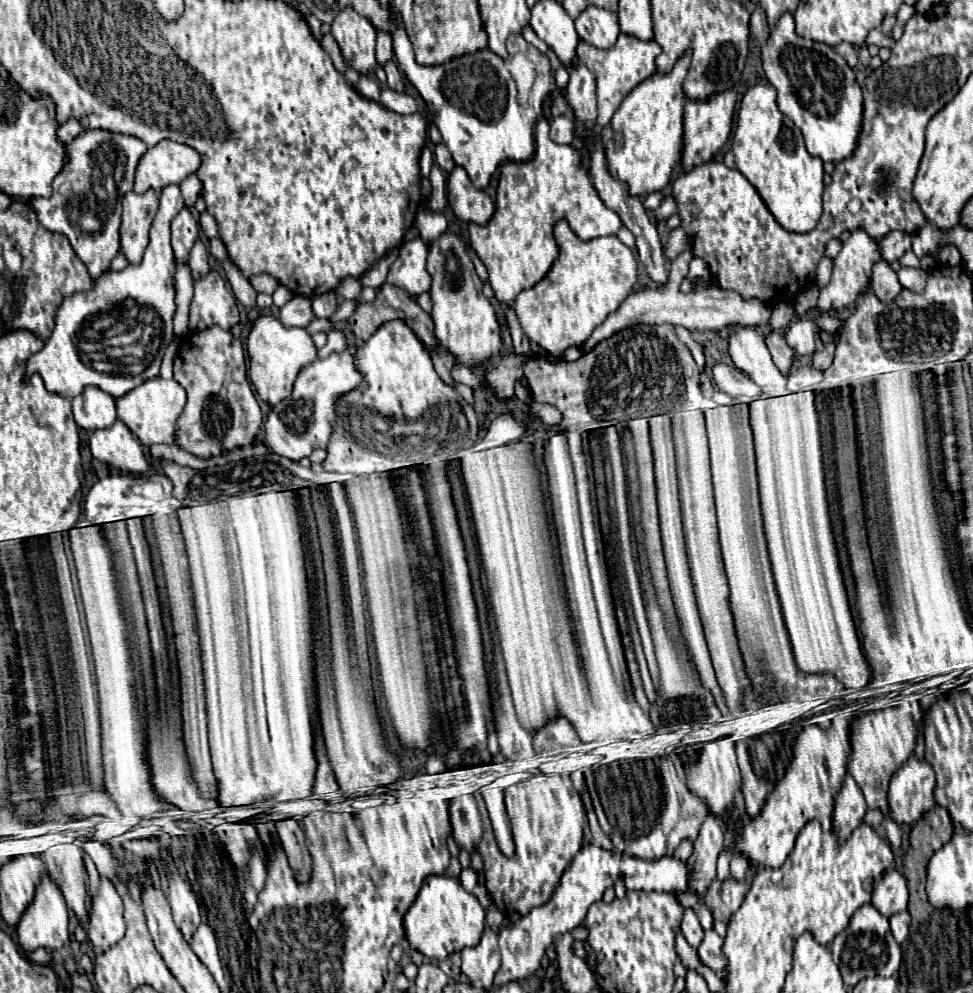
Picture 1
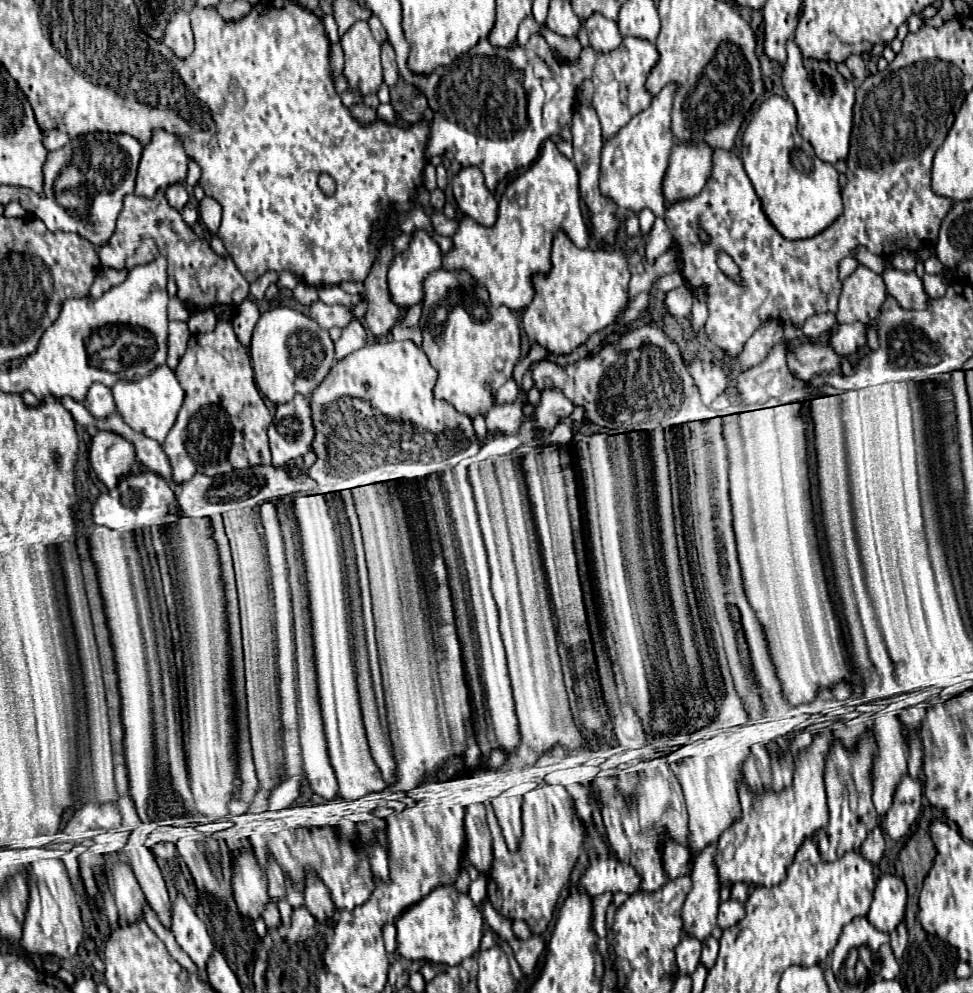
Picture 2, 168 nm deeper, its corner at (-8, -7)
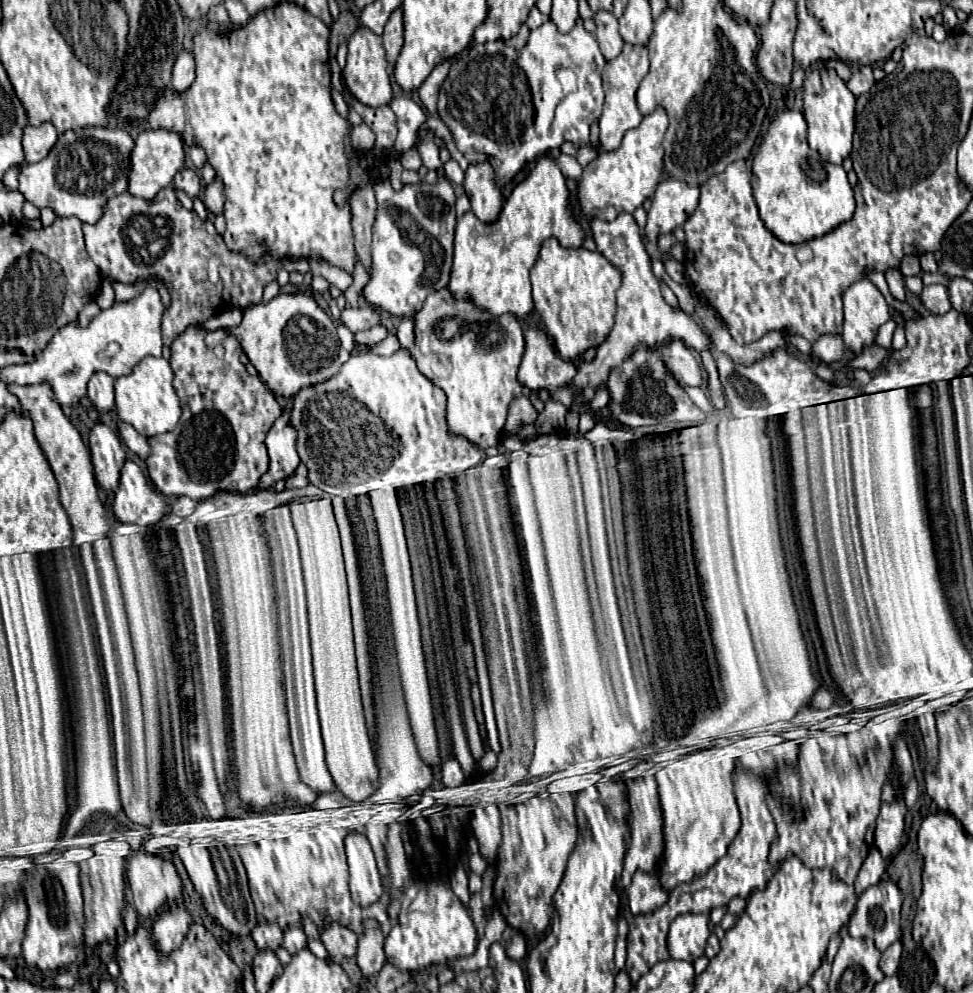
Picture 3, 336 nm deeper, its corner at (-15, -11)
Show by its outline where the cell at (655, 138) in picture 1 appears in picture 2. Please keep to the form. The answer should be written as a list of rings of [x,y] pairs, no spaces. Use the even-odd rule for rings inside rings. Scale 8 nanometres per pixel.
[[[666,85],[658,95],[652,97],[648,109],[638,113],[612,139],[604,142],[600,165],[600,191],[620,209],[632,209],[634,213],[640,213],[644,207],[648,207],[656,217],[664,217],[666,209],[662,199],[662,179],[668,167],[670,149],[674,145],[674,137],[670,131],[674,91],[676,85]]]

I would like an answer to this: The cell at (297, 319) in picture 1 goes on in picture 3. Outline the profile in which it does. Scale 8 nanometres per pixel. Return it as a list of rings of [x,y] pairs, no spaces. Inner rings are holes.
[[[345,307],[341,311],[341,323],[351,331],[351,333],[357,333],[357,331],[363,331],[363,329],[369,329],[373,325],[379,325],[381,319],[379,315],[375,315],[369,307]]]

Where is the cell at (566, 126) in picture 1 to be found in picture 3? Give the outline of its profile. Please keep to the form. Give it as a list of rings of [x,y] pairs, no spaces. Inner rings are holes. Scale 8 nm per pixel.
[[[561,153],[561,155],[559,155],[559,159],[557,159],[557,163],[559,163],[559,167],[561,167],[563,175],[565,175],[565,177],[569,177],[569,179],[579,179],[579,177],[583,175],[583,167],[581,167],[581,165],[577,163],[577,159],[575,159],[575,157],[571,157],[571,155]]]

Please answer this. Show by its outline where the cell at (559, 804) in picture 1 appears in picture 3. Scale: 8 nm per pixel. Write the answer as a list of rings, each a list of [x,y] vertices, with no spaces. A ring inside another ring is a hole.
[[[539,793],[521,805],[499,805],[503,843],[495,863],[495,907],[505,921],[525,937],[541,937],[553,915],[553,895],[563,879],[567,859],[577,845],[577,821],[569,793]]]

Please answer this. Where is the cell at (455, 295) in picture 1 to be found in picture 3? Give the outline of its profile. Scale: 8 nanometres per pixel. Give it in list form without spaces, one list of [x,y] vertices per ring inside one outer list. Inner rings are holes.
[[[449,287],[431,293],[425,299],[423,309],[415,315],[415,345],[411,349],[419,371],[447,395],[447,423],[451,431],[463,435],[481,449],[499,445],[503,425],[507,421],[509,403],[525,391],[517,381],[517,369],[525,351],[525,339],[521,323],[513,313],[493,315],[487,309],[477,307],[469,299],[455,299]]]

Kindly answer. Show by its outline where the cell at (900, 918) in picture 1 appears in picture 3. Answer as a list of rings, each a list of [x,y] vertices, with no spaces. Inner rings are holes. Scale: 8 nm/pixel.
[[[897,939],[889,949],[885,949],[883,959],[881,959],[881,963],[879,963],[879,967],[881,967],[881,971],[883,971],[885,975],[895,975],[895,973],[897,973],[899,959],[901,959],[901,951],[903,951],[903,945],[901,945],[899,939]]]

